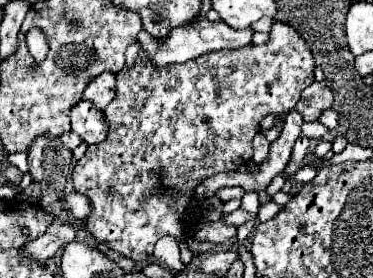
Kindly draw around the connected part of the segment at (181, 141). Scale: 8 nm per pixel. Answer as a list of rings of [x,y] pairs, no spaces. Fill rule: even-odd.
[[[273,21],[273,27],[269,31],[269,41],[265,45],[245,45],[245,47],[239,47],[239,49],[225,49],[225,51],[215,51],[215,53],[205,53],[197,59],[191,59],[191,61],[185,61],[185,63],[171,63],[163,69],[155,69],[153,65],[149,65],[147,61],[147,55],[143,51],[139,51],[139,57],[135,61],[135,65],[131,69],[121,69],[119,75],[117,75],[117,89],[115,89],[115,99],[111,101],[111,105],[107,105],[103,109],[103,115],[107,119],[107,125],[109,125],[109,133],[107,133],[107,139],[97,143],[97,145],[89,145],[87,153],[73,163],[73,171],[71,171],[71,177],[73,177],[73,185],[75,185],[75,191],[79,193],[89,193],[89,201],[93,205],[93,211],[89,215],[89,219],[85,221],[85,227],[91,229],[91,235],[99,241],[99,243],[107,243],[109,249],[117,251],[119,255],[125,255],[133,261],[141,261],[145,257],[149,257],[153,253],[153,245],[157,243],[159,237],[163,235],[173,235],[175,239],[179,239],[181,235],[187,233],[187,243],[189,243],[189,249],[193,251],[193,255],[199,255],[199,253],[205,253],[211,249],[211,243],[201,243],[197,245],[193,241],[193,233],[191,229],[187,227],[185,231],[185,215],[199,207],[201,203],[193,197],[193,187],[197,183],[201,183],[205,177],[211,177],[211,175],[217,175],[221,171],[233,171],[245,163],[251,161],[253,157],[253,147],[251,147],[251,139],[259,133],[259,123],[261,119],[265,119],[267,115],[283,115],[291,109],[295,109],[299,97],[301,97],[301,91],[313,83],[313,69],[315,69],[315,57],[309,49],[309,45],[305,43],[305,39],[287,23],[281,23],[281,21]]]

